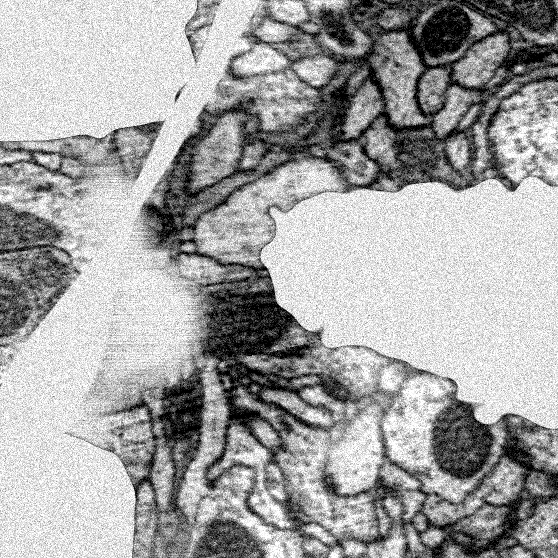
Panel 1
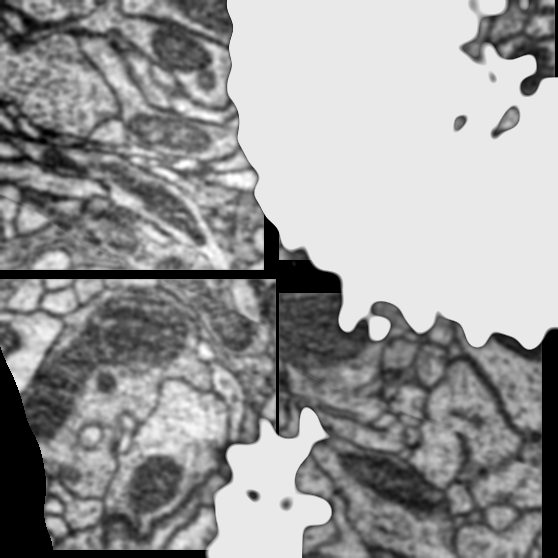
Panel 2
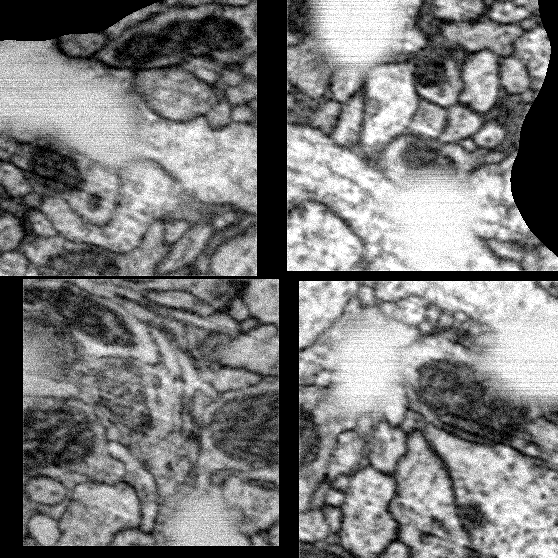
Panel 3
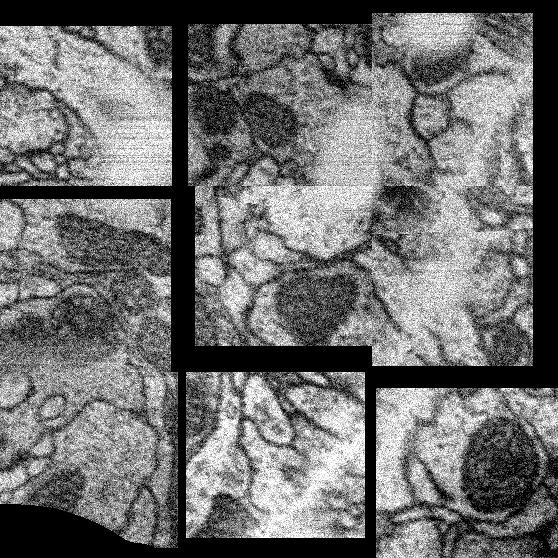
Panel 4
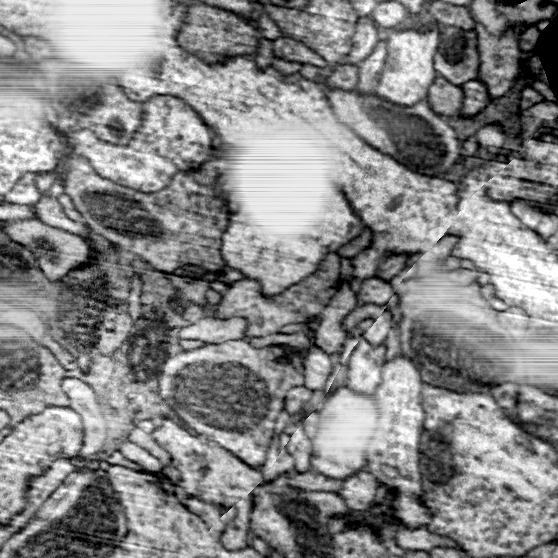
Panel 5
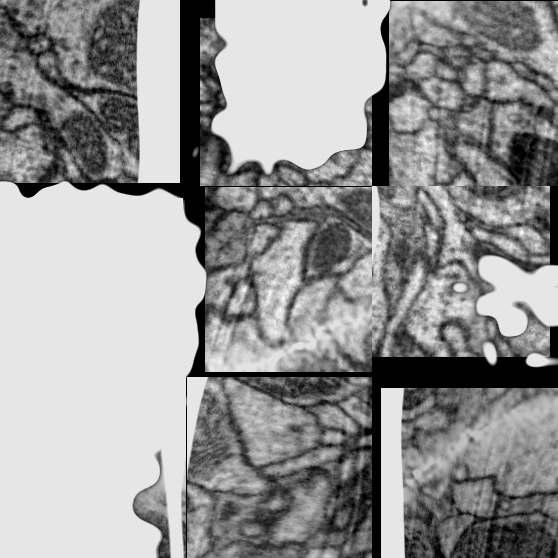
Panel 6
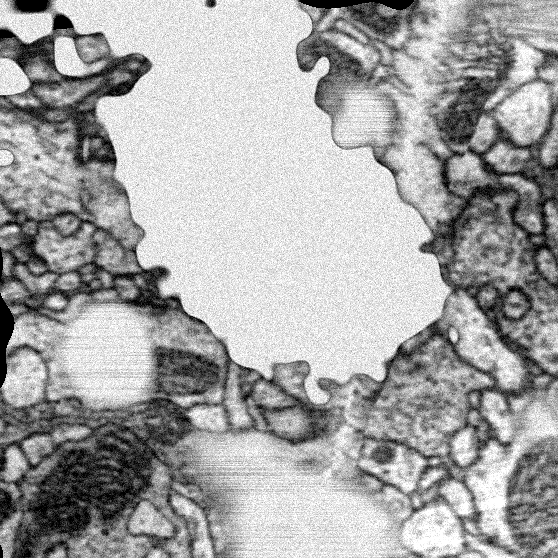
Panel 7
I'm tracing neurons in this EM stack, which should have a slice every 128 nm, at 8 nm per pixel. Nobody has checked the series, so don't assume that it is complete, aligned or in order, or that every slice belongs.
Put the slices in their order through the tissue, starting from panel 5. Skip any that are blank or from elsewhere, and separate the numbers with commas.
5, 3, 2, 6, 1, 4, 7

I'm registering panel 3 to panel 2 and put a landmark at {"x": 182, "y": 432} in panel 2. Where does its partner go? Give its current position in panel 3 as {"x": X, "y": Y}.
{"x": 96, "y": 538}

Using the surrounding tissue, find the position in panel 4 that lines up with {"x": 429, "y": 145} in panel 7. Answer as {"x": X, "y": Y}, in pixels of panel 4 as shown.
{"x": 385, "y": 90}

